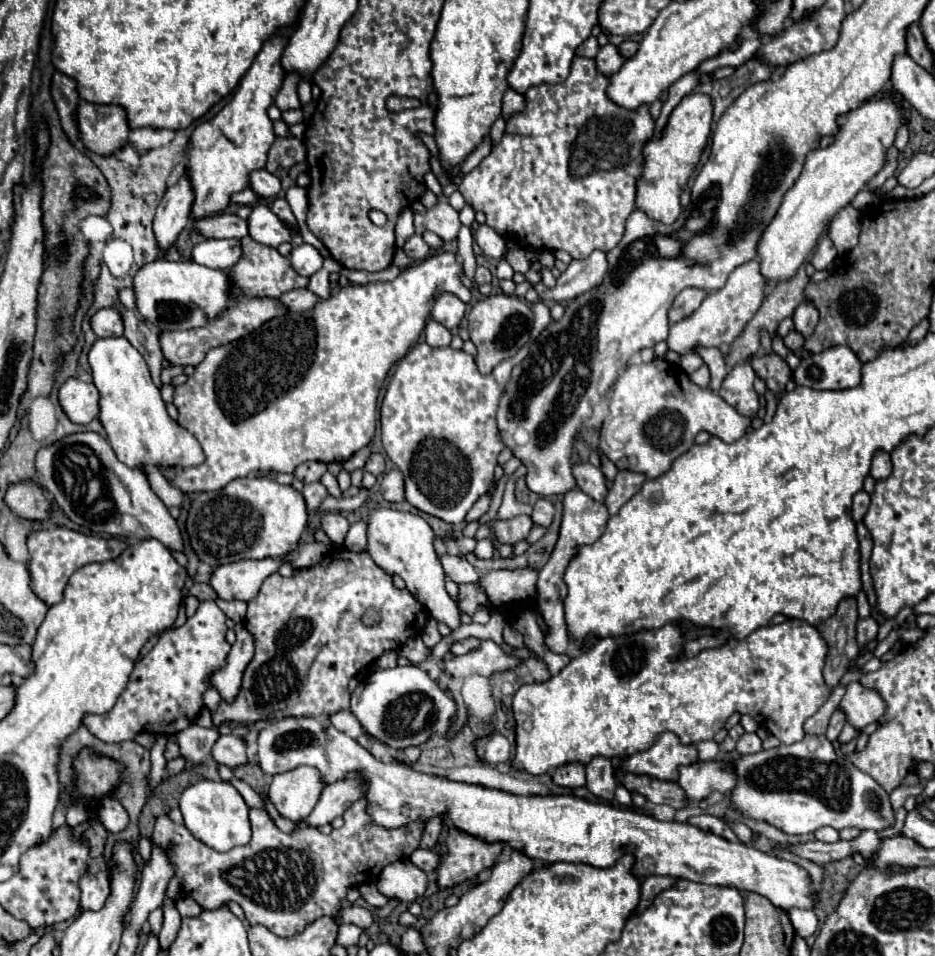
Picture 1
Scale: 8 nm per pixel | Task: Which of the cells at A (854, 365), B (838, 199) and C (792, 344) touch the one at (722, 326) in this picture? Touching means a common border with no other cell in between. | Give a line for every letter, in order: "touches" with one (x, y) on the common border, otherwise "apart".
A: apart
B: touches (761, 273)
C: apart

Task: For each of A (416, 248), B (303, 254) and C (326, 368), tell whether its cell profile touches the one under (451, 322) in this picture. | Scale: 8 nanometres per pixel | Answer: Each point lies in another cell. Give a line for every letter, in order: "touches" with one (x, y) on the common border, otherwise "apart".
A: apart
B: apart
C: touches (451, 295)

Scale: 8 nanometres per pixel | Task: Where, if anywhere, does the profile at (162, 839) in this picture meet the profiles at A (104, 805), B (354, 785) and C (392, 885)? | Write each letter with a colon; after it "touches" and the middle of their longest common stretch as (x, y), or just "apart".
A: apart
B: touches (351, 805)
C: touches (391, 863)

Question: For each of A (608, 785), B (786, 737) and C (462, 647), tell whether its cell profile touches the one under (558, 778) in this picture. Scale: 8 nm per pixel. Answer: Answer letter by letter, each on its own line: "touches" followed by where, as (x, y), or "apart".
A: touches (585, 775)
B: touches (568, 763)
C: apart

